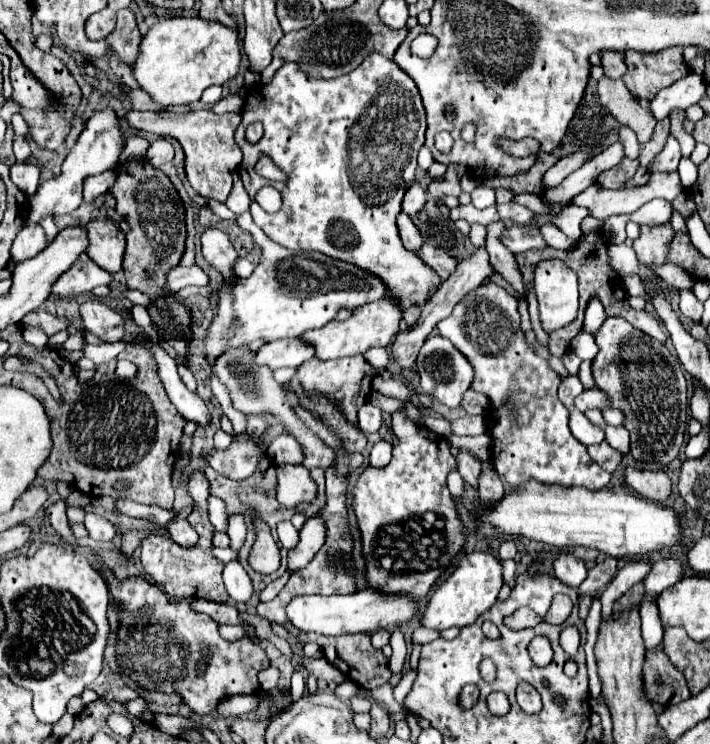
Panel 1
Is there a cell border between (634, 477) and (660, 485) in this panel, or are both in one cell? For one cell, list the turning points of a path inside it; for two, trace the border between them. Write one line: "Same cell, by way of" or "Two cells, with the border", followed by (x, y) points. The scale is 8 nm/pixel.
Same cell, by way of (647, 487)

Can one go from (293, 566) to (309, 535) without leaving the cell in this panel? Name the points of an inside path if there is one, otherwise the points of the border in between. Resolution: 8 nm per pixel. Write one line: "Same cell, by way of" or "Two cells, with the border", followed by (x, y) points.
Same cell, by way of (306, 551)

